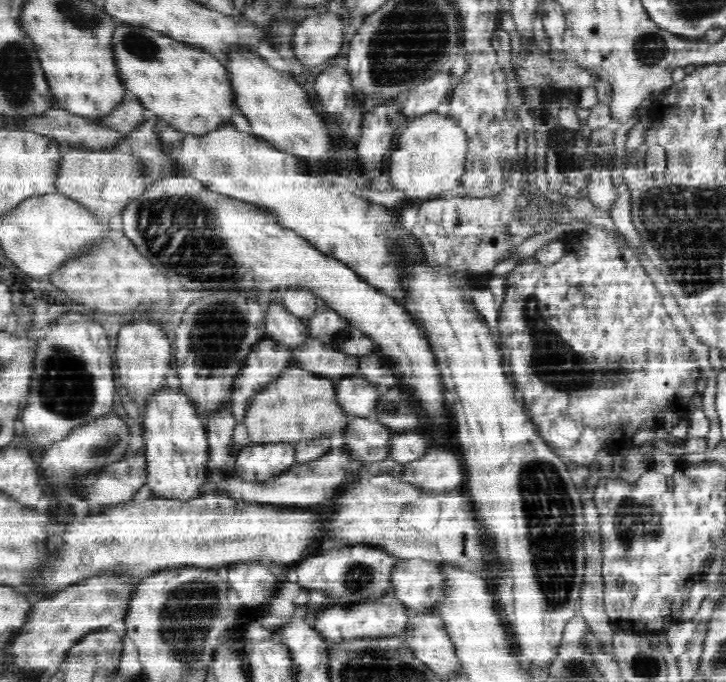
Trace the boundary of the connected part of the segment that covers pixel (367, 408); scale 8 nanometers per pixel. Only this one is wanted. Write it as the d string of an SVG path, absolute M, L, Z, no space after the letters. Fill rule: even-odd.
M362 376L338 380L338 398L342 398L343 409L353 418L376 417L380 392L378 386L370 384Z

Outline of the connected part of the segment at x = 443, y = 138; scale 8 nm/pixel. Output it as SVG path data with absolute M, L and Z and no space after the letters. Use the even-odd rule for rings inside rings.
M436 111L414 117L414 120L407 121L407 126L403 129L397 142L398 146L390 152L390 182L396 190L404 190L406 198L421 201L455 188L461 182L461 178L465 173L469 149L468 135L464 128L457 123L455 117L448 114L438 114Z

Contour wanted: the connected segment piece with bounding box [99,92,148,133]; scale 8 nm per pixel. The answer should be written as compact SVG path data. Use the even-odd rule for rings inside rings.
M127 92L124 96L124 102L112 114L105 116L99 122L116 130L131 133L146 120L146 112L148 109L142 105L142 102L137 98L130 100Z

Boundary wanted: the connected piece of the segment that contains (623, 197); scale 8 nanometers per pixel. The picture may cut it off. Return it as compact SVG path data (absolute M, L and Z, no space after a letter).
M612 161L609 170L611 174L614 174L614 182L618 182L619 186L618 202L613 208L611 218L617 226L620 236L625 239L627 244L635 250L638 248L642 250L638 233L636 233L636 229L630 218L630 193L628 193L628 189L626 189L626 185L622 183L622 170L624 170L624 168L618 170L618 168L614 167L614 161Z

